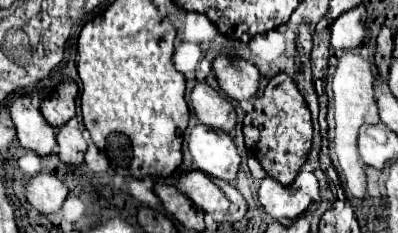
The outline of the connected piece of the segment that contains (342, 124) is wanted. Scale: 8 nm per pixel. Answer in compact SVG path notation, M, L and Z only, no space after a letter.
M348 49L344 55L338 59L338 67L332 79L332 89L334 89L334 119L336 119L336 155L338 163L344 171L346 185L350 193L358 199L366 195L366 173L364 165L360 163L358 157L358 147L356 147L356 137L358 129L364 123L378 123L378 107L376 107L376 97L374 97L374 75L372 75L372 63L364 57L360 57L356 51Z

